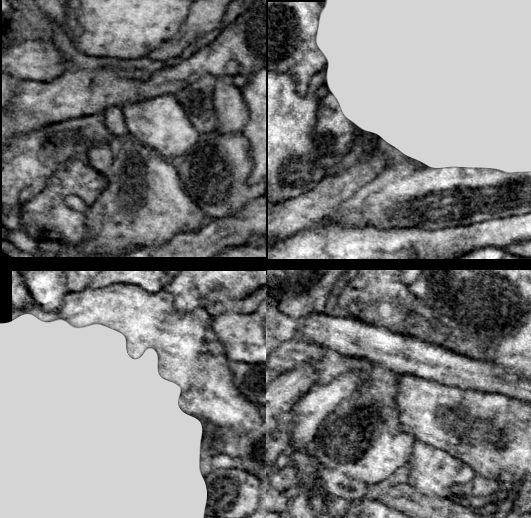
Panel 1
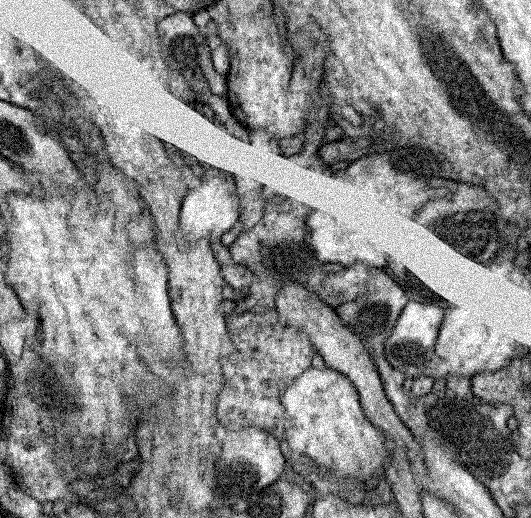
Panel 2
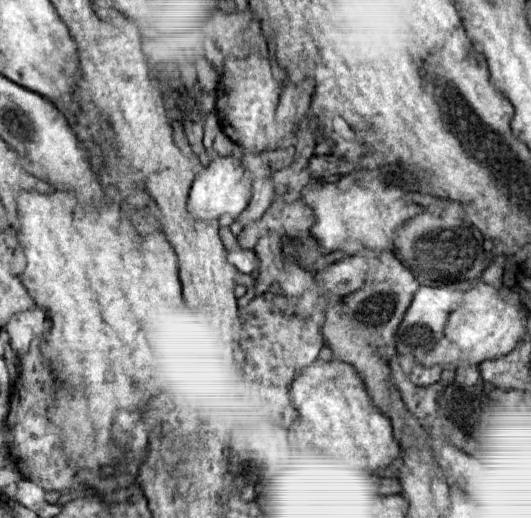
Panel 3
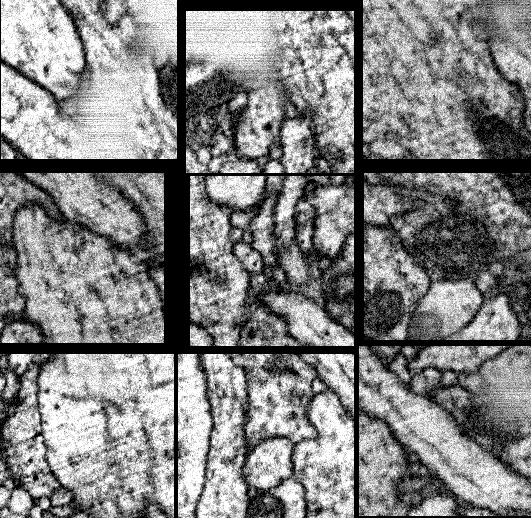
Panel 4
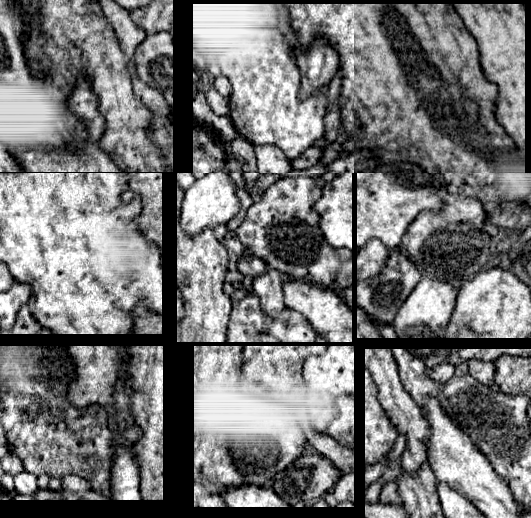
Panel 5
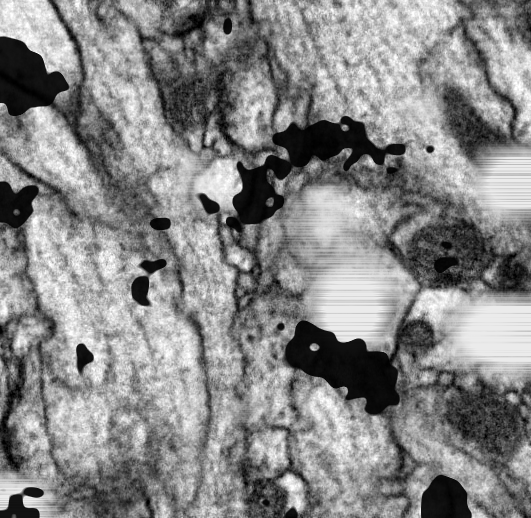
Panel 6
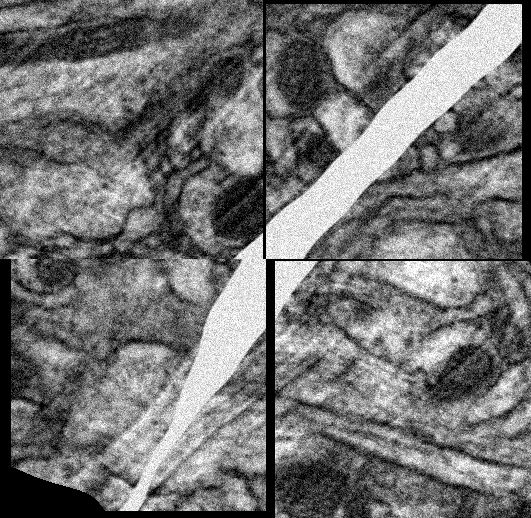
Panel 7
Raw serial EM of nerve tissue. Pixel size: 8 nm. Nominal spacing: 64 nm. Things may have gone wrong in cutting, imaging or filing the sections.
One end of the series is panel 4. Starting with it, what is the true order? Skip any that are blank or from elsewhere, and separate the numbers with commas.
4, 6, 3, 2, 5, 7, 1

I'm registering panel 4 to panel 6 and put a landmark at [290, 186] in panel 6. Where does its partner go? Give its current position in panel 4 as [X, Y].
[302, 188]

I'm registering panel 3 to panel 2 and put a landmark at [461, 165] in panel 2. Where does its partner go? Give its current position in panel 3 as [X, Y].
[449, 182]

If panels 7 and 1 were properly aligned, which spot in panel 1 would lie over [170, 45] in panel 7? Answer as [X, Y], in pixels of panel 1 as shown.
[358, 201]

